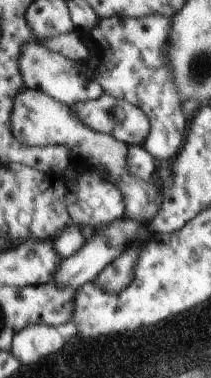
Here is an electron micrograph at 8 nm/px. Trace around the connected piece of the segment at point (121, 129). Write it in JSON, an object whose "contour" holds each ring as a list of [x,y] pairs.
{"contour":[[[104,92],[98,99],[72,103],[68,109],[88,129],[110,135],[124,145],[140,145],[148,135],[148,119],[138,107]]]}

